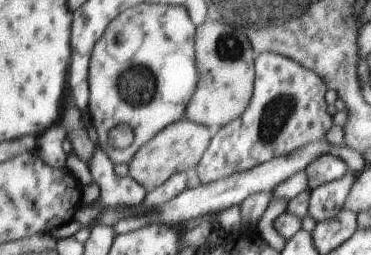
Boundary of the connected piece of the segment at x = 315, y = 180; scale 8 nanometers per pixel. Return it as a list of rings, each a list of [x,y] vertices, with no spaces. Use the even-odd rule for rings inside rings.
[[[323,154],[311,160],[304,168],[307,174],[307,186],[312,191],[315,187],[337,180],[348,170],[348,165],[335,154]]]

